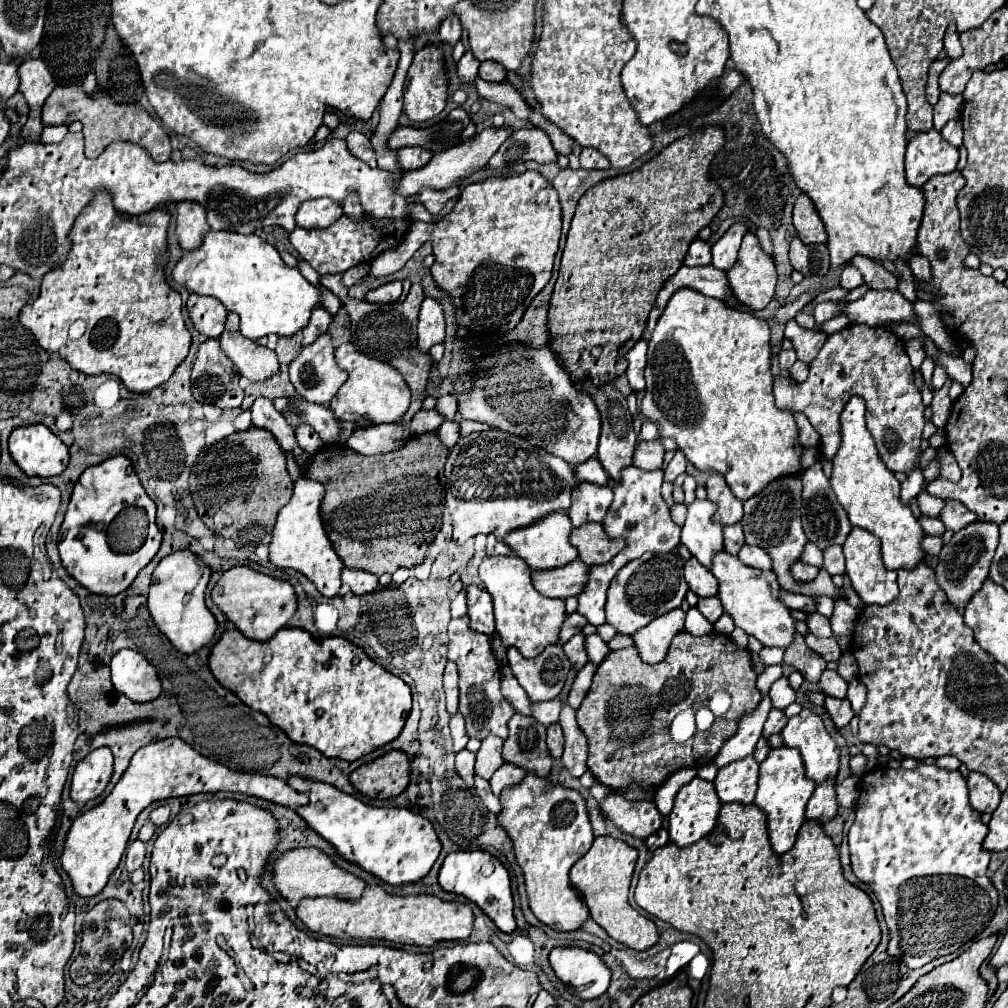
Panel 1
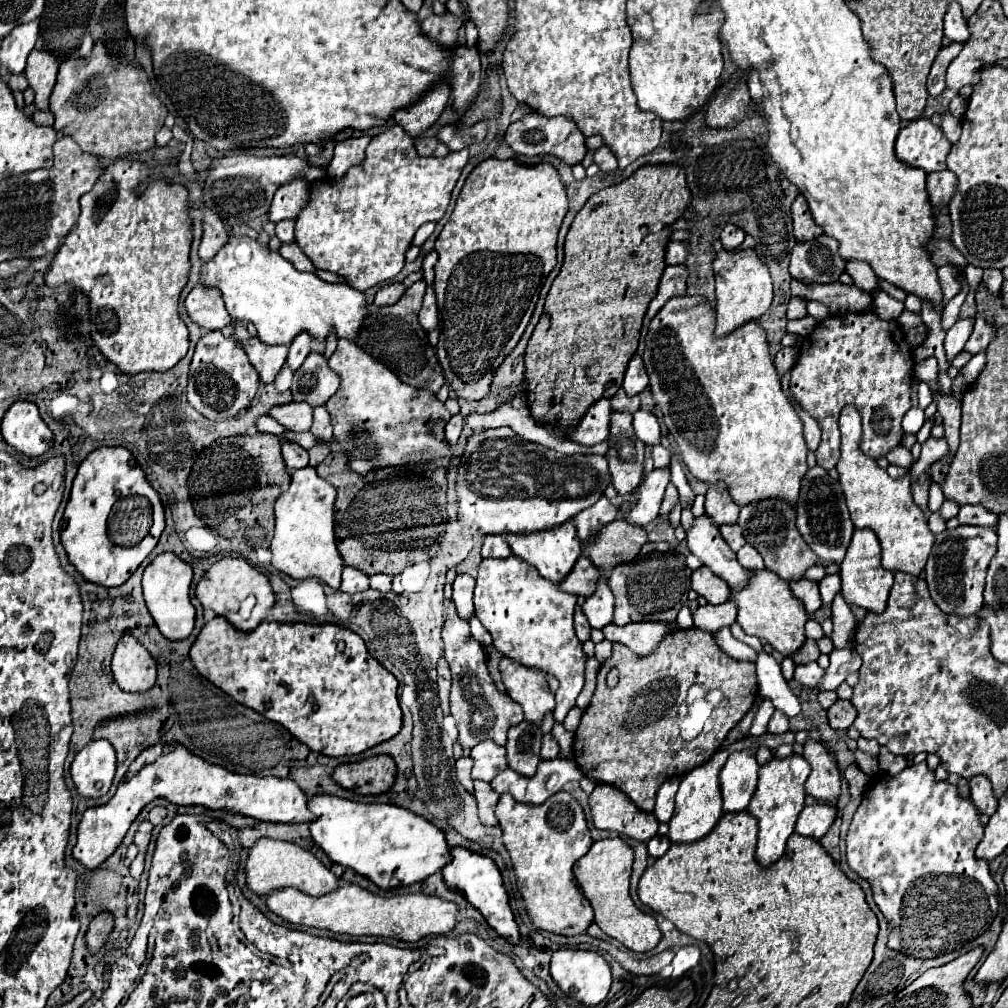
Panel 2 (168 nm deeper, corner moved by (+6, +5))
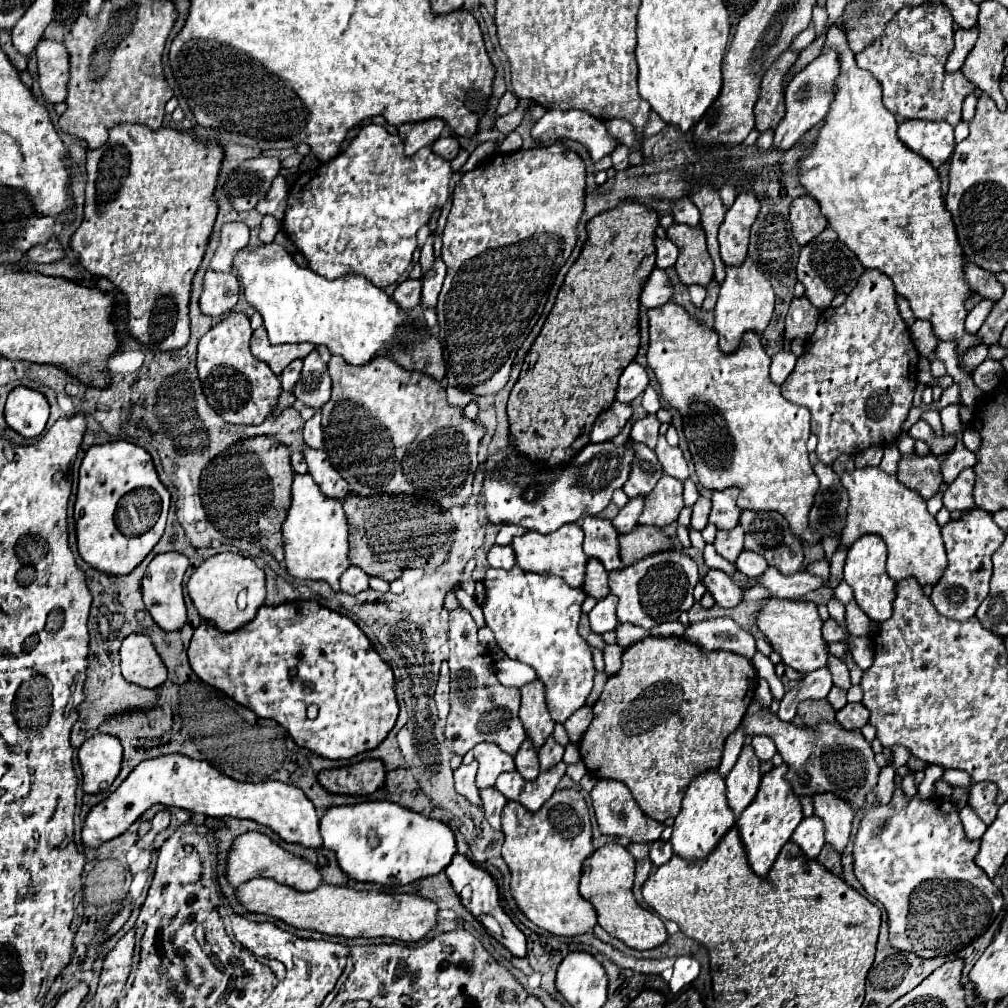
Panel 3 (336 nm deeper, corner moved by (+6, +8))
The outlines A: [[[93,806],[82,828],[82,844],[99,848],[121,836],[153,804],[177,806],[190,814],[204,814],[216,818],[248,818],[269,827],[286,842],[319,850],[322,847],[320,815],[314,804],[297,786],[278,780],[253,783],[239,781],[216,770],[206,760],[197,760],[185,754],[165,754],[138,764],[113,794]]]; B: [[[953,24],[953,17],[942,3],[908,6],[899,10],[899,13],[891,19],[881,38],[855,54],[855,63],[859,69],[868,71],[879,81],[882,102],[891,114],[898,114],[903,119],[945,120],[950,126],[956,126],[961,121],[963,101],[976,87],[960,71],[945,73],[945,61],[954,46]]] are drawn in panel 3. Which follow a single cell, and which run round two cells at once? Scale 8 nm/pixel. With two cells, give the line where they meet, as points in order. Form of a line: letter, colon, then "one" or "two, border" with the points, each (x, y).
A: one
B: one

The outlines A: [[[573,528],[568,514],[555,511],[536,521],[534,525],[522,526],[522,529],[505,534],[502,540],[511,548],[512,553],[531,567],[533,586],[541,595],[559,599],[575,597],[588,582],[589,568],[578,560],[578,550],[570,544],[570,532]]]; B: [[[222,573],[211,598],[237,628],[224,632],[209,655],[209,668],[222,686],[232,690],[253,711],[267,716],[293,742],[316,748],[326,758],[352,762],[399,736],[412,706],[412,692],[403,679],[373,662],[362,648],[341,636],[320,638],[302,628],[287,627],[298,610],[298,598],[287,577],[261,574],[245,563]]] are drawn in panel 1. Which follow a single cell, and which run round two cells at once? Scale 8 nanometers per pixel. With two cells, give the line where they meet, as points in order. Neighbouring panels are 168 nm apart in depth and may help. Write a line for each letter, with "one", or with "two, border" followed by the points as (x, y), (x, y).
A: two, border (577, 559), (575, 558), (564, 565), (549, 569), (532, 570)
B: two, border (286, 627), (280, 629), (273, 637), (266, 641), (250, 639), (237, 629)

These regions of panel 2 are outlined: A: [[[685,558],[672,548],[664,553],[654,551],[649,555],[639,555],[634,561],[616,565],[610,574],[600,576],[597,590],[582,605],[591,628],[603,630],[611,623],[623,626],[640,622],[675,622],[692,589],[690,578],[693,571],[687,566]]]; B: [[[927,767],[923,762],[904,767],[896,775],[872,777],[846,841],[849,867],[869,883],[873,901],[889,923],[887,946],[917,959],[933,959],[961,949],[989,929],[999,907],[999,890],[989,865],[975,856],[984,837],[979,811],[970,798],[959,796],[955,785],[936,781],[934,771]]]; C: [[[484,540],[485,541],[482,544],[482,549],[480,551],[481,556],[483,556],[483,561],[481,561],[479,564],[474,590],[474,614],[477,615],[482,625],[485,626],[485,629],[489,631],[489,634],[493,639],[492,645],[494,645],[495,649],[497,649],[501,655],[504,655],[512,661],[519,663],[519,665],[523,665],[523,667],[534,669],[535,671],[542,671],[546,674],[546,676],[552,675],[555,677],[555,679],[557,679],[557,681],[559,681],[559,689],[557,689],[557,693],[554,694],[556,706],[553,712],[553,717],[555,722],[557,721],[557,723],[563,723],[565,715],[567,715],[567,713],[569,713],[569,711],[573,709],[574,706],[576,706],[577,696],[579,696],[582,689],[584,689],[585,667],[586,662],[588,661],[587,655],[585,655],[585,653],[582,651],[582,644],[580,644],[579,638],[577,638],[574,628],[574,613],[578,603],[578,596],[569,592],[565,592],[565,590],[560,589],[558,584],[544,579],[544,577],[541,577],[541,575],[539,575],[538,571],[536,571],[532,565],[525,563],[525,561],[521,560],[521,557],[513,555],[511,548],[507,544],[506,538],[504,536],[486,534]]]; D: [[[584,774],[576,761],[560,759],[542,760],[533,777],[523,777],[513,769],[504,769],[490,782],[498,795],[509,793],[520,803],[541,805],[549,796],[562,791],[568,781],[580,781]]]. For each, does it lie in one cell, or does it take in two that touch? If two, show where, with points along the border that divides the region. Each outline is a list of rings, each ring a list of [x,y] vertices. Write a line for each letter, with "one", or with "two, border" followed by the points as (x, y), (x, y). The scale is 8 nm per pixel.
A: two, border (607, 575), (606, 582), (614, 597), (613, 622)
B: one
C: two, border (512, 553), (501, 559), (483, 558)
D: one

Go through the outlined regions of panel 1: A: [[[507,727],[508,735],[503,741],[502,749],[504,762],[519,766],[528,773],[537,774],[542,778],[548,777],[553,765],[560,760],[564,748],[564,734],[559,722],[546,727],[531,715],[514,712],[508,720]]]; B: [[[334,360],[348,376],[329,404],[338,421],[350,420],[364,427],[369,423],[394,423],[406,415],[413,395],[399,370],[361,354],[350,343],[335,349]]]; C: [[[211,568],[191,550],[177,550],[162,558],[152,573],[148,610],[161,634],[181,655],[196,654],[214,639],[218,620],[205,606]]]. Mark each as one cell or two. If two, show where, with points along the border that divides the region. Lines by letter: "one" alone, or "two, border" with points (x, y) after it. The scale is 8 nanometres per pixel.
A: two, border (546, 727), (546, 747), (555, 761)
B: one
C: one

